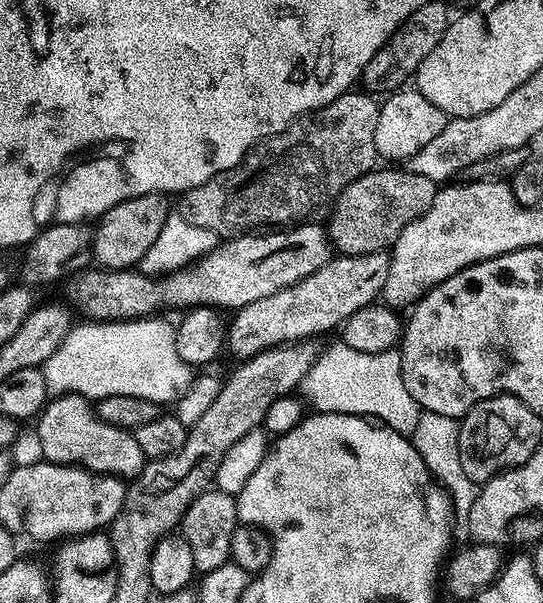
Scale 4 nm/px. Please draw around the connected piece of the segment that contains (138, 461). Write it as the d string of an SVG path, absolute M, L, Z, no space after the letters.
M64 393L62 397L53 397L36 418L37 445L41 448L40 456L53 465L76 465L90 473L106 473L109 477L132 479L143 471L147 458L143 447L139 447L136 436L128 429L111 427L97 413L90 398L80 397L78 393Z

